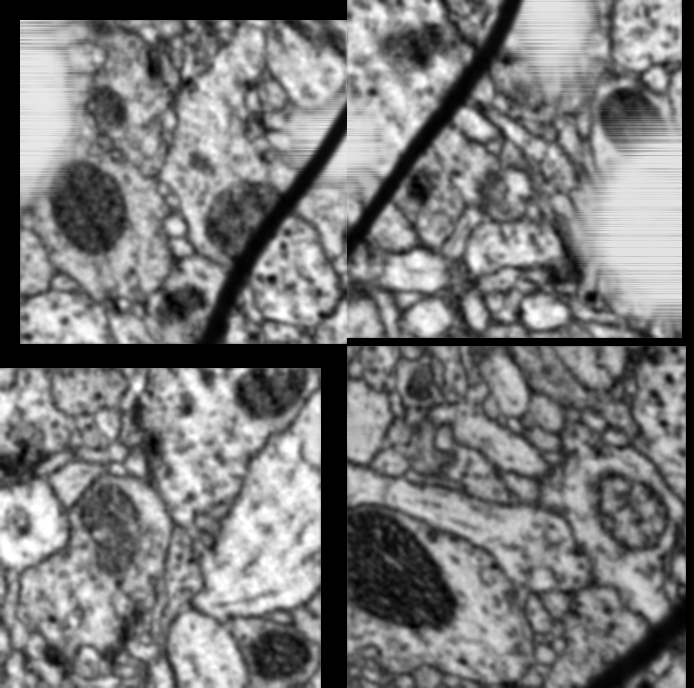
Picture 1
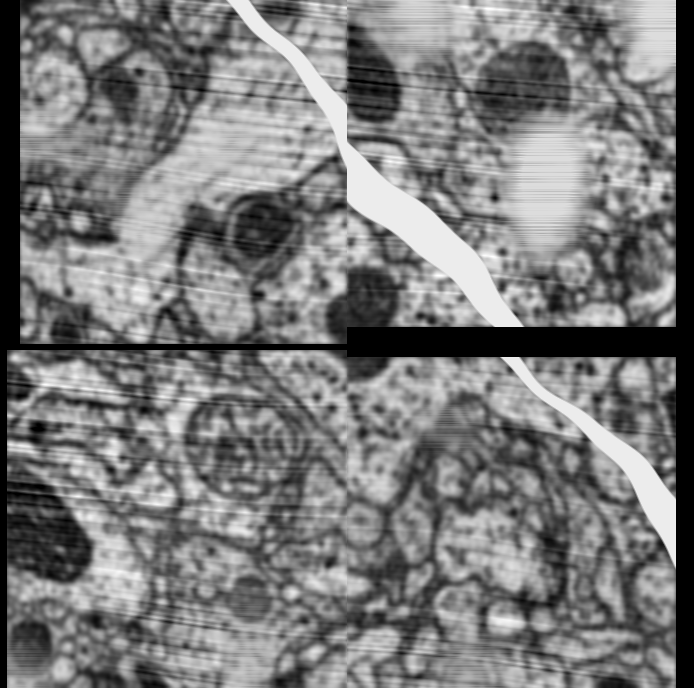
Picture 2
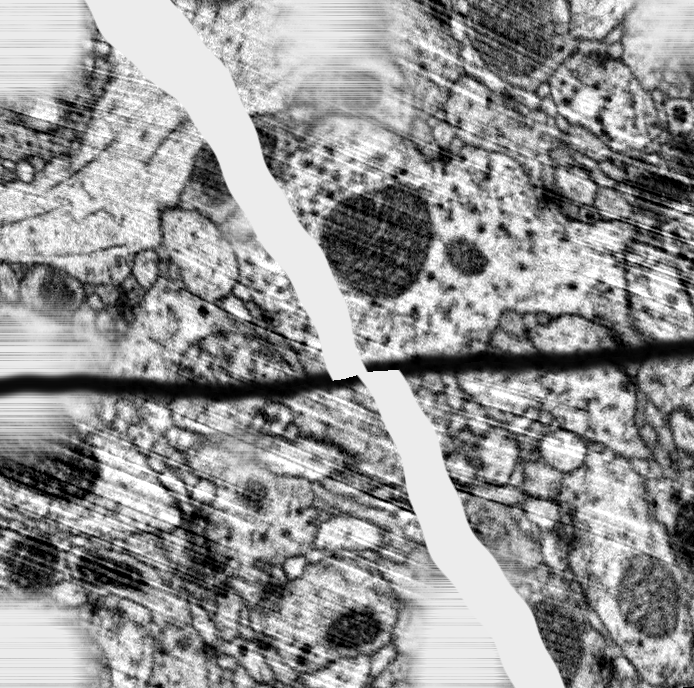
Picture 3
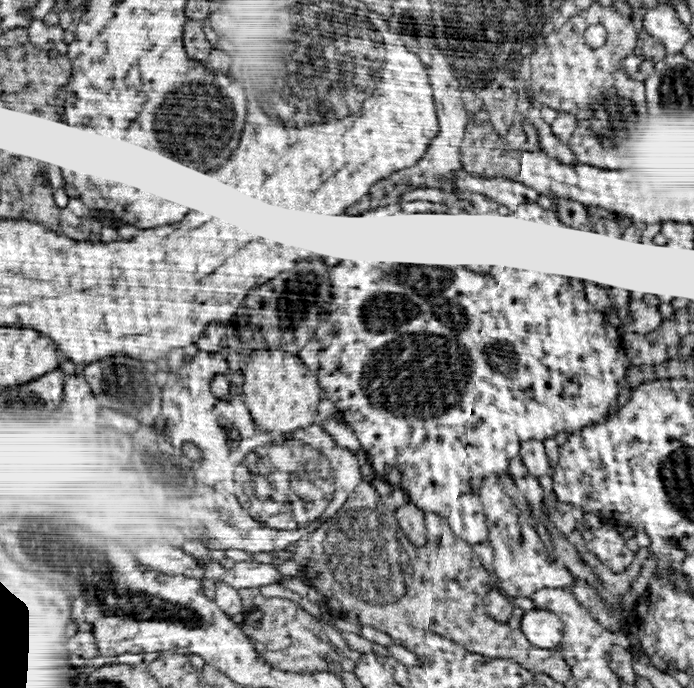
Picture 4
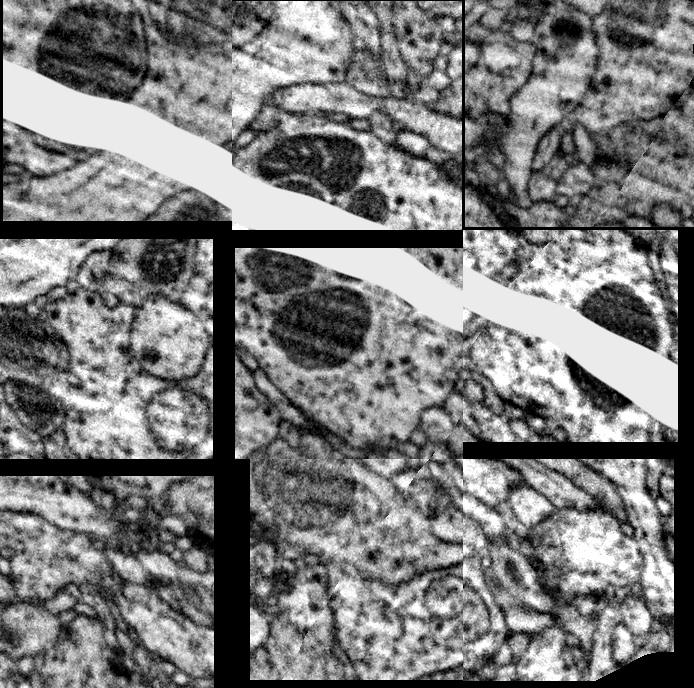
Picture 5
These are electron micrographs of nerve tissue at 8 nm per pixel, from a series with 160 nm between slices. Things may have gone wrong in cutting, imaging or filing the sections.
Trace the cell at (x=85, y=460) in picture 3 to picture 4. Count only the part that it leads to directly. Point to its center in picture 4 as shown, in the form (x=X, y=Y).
(x=135, y=611)

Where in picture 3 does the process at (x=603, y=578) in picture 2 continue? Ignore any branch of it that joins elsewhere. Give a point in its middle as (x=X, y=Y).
(x=688, y=433)

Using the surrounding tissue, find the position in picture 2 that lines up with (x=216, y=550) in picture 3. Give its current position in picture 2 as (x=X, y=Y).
(x=207, y=647)

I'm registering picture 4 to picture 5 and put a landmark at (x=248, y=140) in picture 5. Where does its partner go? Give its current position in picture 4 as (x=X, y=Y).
(x=350, y=209)

